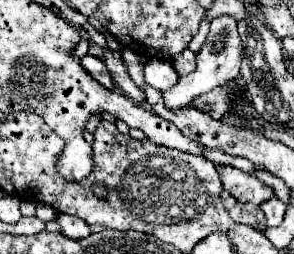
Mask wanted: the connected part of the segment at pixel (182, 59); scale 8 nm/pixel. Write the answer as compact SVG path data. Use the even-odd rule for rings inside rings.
M186 47L180 55L176 55L176 57L172 59L172 65L174 65L174 69L178 71L180 77L182 77L182 75L188 75L188 73L194 71L194 67L196 67L196 53Z

